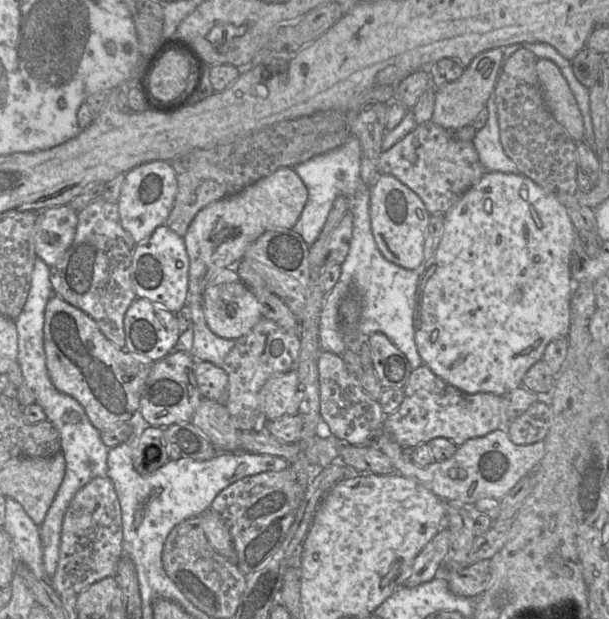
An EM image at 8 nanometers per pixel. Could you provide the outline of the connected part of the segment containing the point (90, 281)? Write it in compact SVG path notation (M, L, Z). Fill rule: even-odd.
M98 198L78 212L73 242L59 262L50 268L53 294L87 313L119 349L125 348L125 313L137 298L129 275L136 245L121 225L117 203Z

